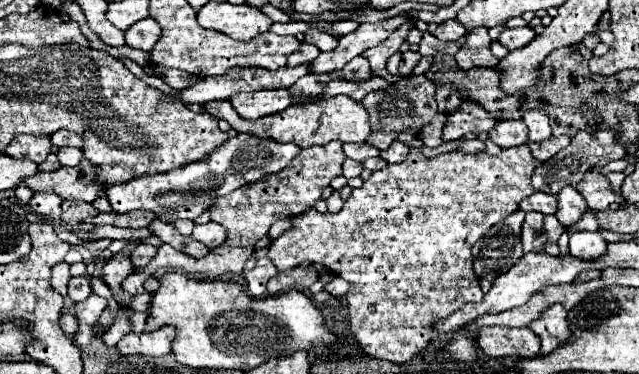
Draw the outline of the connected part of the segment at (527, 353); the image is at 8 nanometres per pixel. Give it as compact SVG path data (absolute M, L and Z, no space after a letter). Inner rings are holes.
M482 328L478 346L488 358L536 358L540 352L540 338L526 330L512 328Z

